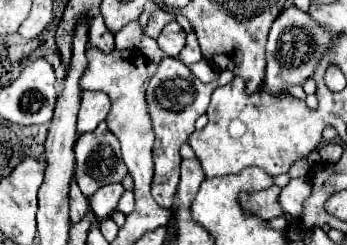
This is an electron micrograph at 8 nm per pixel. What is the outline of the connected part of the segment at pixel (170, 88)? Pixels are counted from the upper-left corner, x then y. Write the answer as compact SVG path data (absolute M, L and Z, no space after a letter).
M164 56L162 62L158 64L156 74L148 80L146 88L146 98L148 98L148 108L152 114L152 126L156 132L156 144L154 144L154 182L152 182L152 196L162 208L172 208L174 206L174 194L178 188L178 176L180 176L180 146L190 138L194 132L194 122L198 116L206 114L206 108L210 104L212 90L218 86L228 84L234 78L234 74L222 72L216 82L204 84L200 82L186 64L182 64L178 58Z

